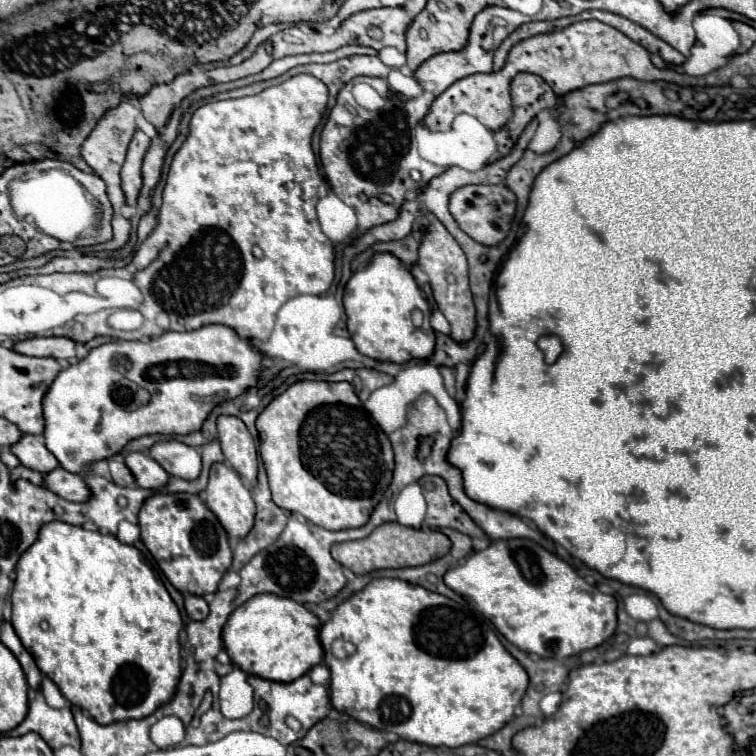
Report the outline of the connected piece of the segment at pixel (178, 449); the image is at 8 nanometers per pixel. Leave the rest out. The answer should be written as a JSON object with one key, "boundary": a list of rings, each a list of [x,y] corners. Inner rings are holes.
{"boundary":[[[164,441],[164,443],[152,445],[150,457],[156,459],[168,475],[180,477],[186,481],[198,479],[202,471],[200,453],[194,447],[188,447],[180,441]]]}

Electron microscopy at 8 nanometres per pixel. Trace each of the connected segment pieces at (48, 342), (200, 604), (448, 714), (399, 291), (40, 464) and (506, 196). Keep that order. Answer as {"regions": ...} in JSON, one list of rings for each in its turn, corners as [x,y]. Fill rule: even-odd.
{"regions":[[[[32,337],[14,343],[14,349],[22,355],[32,357],[54,357],[54,359],[76,357],[76,341],[68,337]]],[[[186,595],[184,601],[186,613],[192,621],[204,621],[208,617],[208,603],[204,597],[196,597],[196,595]]],[[[372,579],[362,591],[354,593],[350,599],[346,599],[344,603],[338,605],[336,611],[332,611],[332,619],[326,621],[320,629],[320,641],[324,647],[324,663],[330,667],[330,699],[332,699],[332,707],[338,711],[348,713],[350,717],[354,717],[360,723],[366,723],[378,731],[390,731],[390,733],[398,733],[402,739],[406,741],[414,741],[414,743],[422,743],[422,745],[430,745],[430,747],[462,747],[468,743],[478,743],[490,735],[494,735],[496,731],[500,731],[512,717],[514,717],[514,709],[520,705],[530,677],[526,673],[526,669],[506,651],[506,647],[498,641],[496,633],[492,627],[488,627],[488,619],[478,615],[474,609],[466,609],[460,607],[456,601],[428,591],[424,587],[416,587],[412,583],[404,583],[402,579]],[[334,639],[346,639],[352,641],[356,645],[356,653],[346,657],[346,659],[336,659],[330,651],[330,645]]],[[[390,253],[374,255],[366,271],[356,271],[344,289],[344,309],[348,317],[348,333],[356,349],[376,361],[408,363],[412,359],[428,359],[434,351],[434,331],[416,329],[412,325],[412,311],[420,309],[424,317],[430,315],[428,303],[416,285],[410,269]]],[[[22,435],[22,439],[10,447],[12,453],[20,459],[22,465],[28,469],[34,469],[42,475],[48,471],[54,471],[60,463],[56,463],[56,457],[44,447],[44,437],[42,435]]],[[[466,185],[452,193],[450,213],[460,229],[482,245],[498,245],[510,231],[516,213],[516,195],[506,185]]]]}

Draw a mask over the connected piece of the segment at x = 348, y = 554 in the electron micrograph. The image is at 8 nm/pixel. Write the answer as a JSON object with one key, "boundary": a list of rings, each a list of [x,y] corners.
{"boundary":[[[384,523],[384,525],[376,527],[366,539],[334,545],[332,557],[340,565],[354,571],[356,575],[366,575],[376,569],[398,569],[398,567],[426,565],[434,559],[444,557],[450,551],[450,547],[452,547],[452,541],[436,529],[414,529],[414,527],[404,527],[400,523]]]}

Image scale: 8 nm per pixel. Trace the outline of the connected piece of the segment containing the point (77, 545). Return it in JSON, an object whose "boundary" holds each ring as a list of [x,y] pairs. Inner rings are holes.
{"boundary":[[[52,521],[40,529],[38,541],[20,557],[20,561],[16,565],[16,575],[18,577],[14,581],[14,589],[12,589],[12,597],[10,597],[12,599],[12,621],[10,623],[16,631],[16,635],[20,637],[22,645],[34,657],[38,669],[58,685],[62,695],[72,705],[88,711],[88,715],[96,723],[110,725],[116,721],[144,719],[172,699],[172,695],[176,693],[176,683],[180,681],[180,673],[182,673],[182,665],[180,665],[182,657],[180,657],[180,641],[178,641],[180,631],[182,631],[182,617],[180,617],[176,603],[168,595],[164,583],[146,565],[144,555],[134,545],[124,545],[114,535],[102,535],[98,531],[88,531],[88,529],[74,527],[74,525],[68,525],[62,521]]]}

